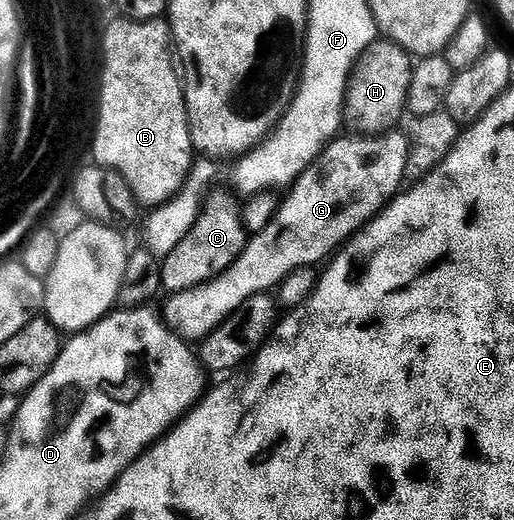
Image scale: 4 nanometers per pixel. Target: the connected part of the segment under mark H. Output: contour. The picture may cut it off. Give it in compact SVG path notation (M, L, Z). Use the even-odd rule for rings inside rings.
M388 38L374 40L369 49L357 60L353 73L349 76L349 89L345 92L344 123L349 124L354 133L372 134L381 133L386 129L392 129L397 124L396 120L406 111L406 100L409 88L415 77L415 60L405 49L394 44Z

